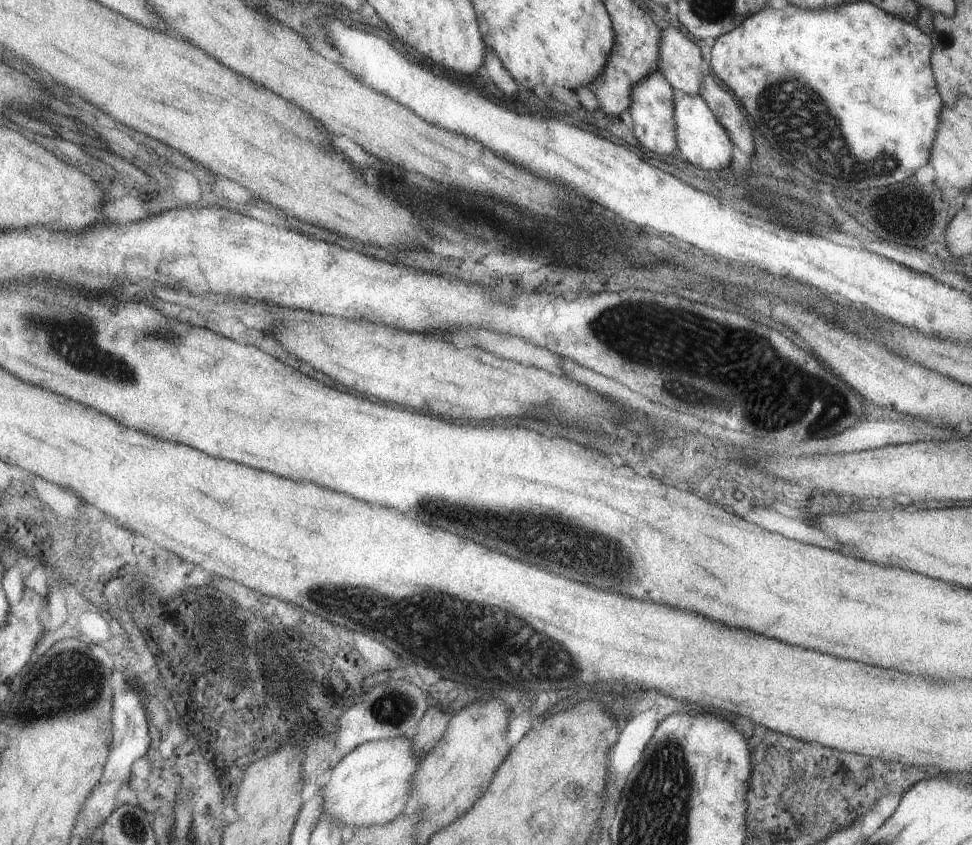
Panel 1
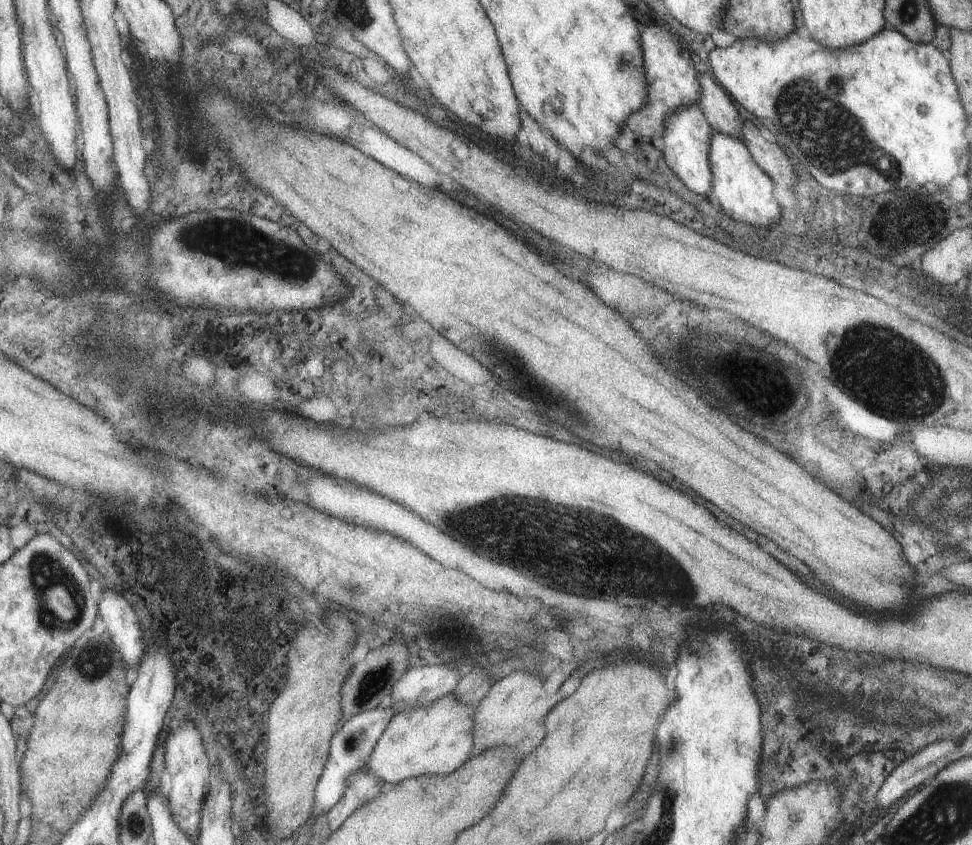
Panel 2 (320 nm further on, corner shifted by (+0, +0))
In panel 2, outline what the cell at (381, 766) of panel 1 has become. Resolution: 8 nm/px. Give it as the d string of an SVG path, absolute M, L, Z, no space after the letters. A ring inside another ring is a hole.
M449 692L422 707L411 707L395 713L377 739L368 762L365 764L365 770L369 771L377 780L381 779L386 787L393 786L411 776L443 775L453 772L474 753L472 726L475 711L476 706L459 702L455 695Z

